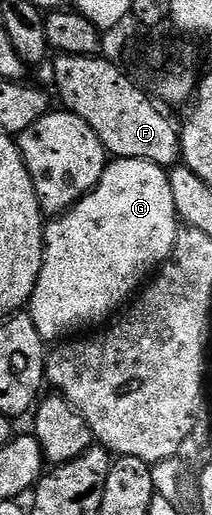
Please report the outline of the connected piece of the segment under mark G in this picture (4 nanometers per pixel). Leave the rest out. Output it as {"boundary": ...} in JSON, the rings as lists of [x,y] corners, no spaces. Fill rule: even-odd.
{"boundary":[[[118,158],[109,161],[102,172],[102,180],[98,180],[96,187],[94,187],[81,202],[74,203],[70,209],[64,211],[64,213],[59,216],[53,217],[51,221],[45,225],[44,263],[42,264],[42,272],[38,276],[38,284],[32,293],[32,300],[26,307],[26,312],[34,320],[34,328],[38,328],[38,336],[42,336],[45,343],[56,344],[61,340],[71,339],[73,336],[87,331],[84,330],[87,326],[97,325],[96,327],[99,327],[101,325],[99,322],[102,321],[103,318],[109,317],[108,319],[111,319],[113,315],[141,289],[145,279],[153,272],[159,271],[160,267],[164,265],[165,260],[170,256],[170,252],[174,248],[174,240],[176,239],[178,229],[178,219],[176,209],[174,208],[174,192],[170,192],[170,180],[168,176],[169,171],[165,169],[165,167],[154,164],[153,162],[147,162],[146,160]]]}

